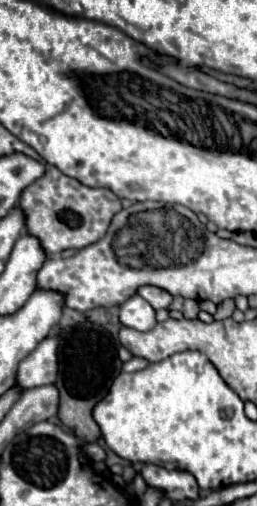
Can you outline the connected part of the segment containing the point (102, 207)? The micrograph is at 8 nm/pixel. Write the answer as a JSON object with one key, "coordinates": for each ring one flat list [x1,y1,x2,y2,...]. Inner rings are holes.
{"coordinates":[[48,165,46,173,24,189,20,207,26,213,28,231,40,239,42,249,48,255,58,255,64,249,82,249,102,239,114,213,122,209,122,201,110,189,86,187]]}

